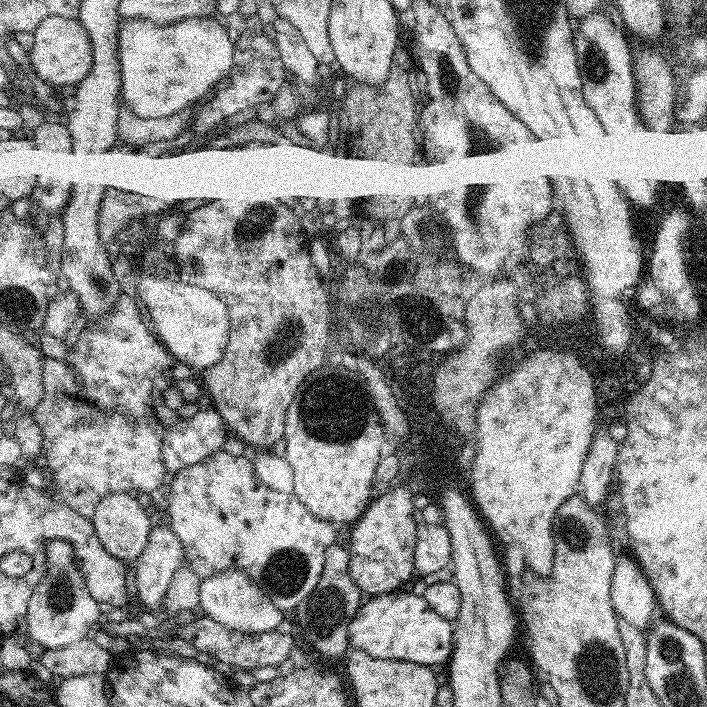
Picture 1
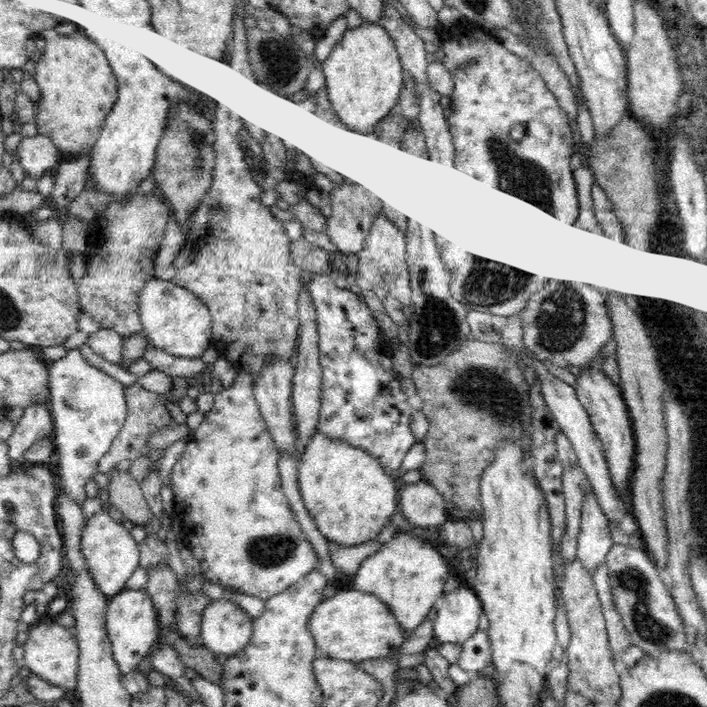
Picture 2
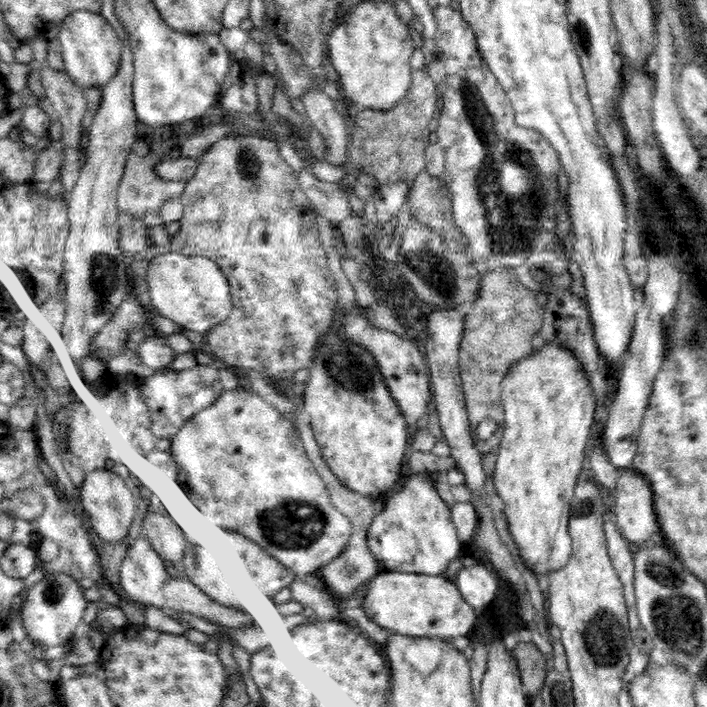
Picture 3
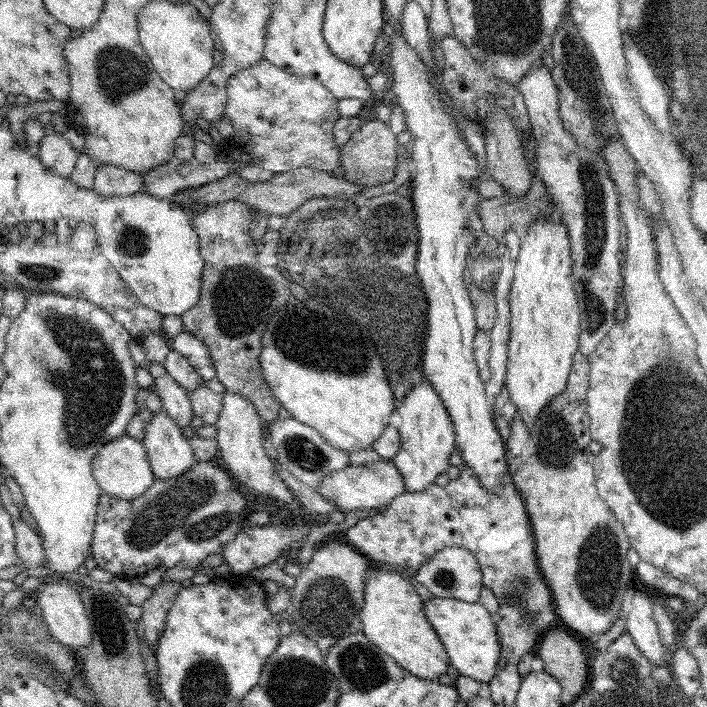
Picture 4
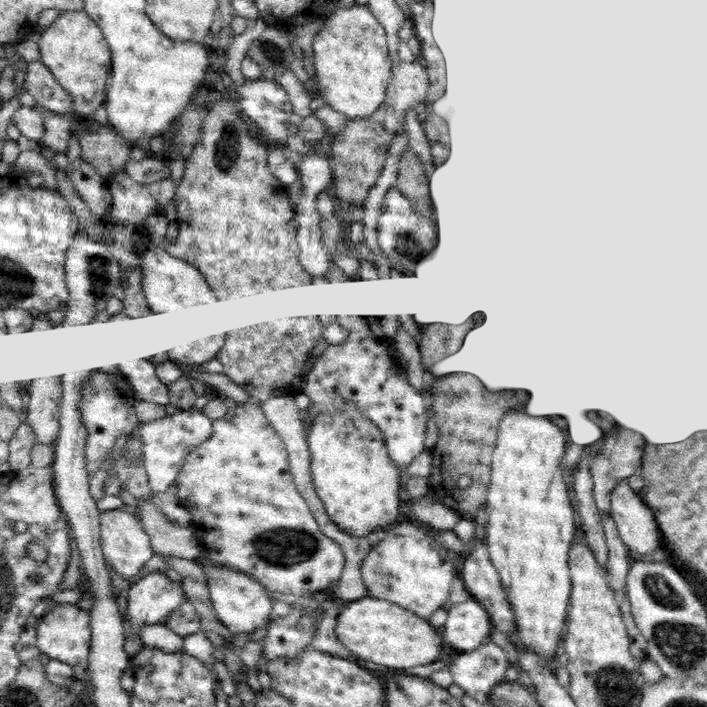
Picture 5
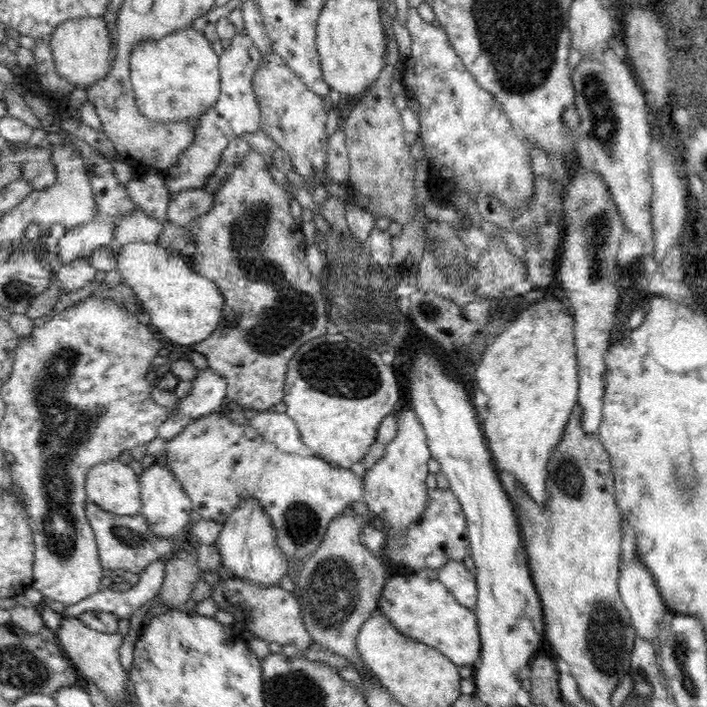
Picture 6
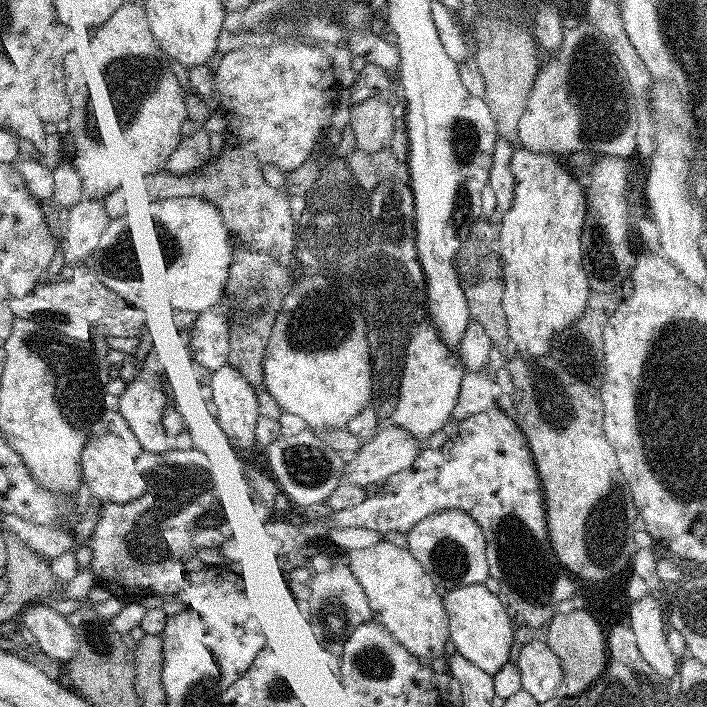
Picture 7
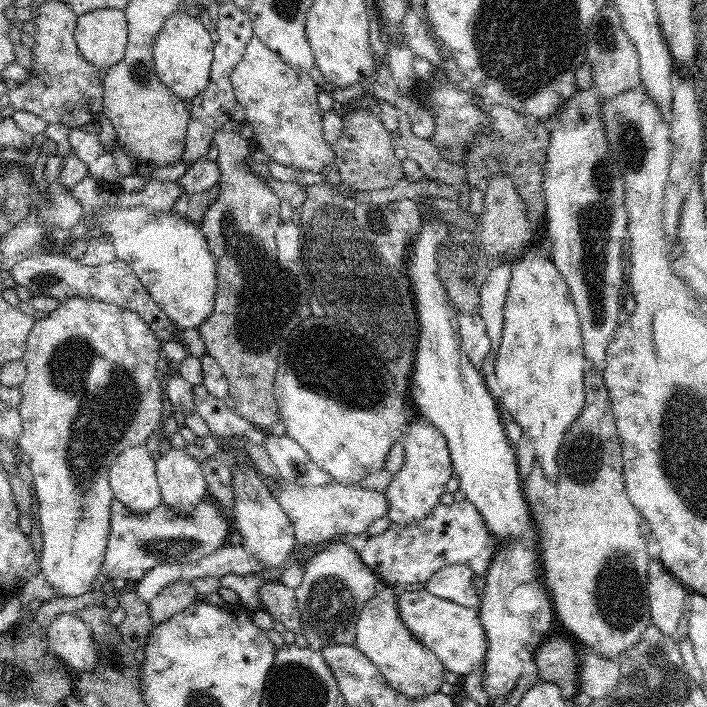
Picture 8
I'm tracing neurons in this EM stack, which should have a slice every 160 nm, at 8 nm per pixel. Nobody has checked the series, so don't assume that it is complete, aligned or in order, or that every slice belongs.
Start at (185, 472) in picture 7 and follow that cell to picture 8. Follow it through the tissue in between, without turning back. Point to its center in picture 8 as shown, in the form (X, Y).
(139, 543)

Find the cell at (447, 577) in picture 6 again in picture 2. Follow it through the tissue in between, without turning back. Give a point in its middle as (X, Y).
(458, 620)

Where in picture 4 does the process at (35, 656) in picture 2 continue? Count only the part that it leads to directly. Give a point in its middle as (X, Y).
(70, 388)

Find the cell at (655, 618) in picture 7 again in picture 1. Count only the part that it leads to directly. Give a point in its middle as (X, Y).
(633, 599)

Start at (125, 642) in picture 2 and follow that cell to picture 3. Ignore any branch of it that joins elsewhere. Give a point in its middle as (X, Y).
(144, 578)

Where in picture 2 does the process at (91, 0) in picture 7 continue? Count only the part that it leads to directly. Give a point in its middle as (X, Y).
(79, 87)

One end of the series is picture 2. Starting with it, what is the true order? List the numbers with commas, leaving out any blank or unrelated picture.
2, 5, 3, 1, 6, 8, 4, 7

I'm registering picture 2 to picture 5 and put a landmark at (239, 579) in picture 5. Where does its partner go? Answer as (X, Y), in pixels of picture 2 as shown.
(228, 584)

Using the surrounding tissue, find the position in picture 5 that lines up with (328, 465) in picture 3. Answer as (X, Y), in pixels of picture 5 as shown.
(322, 491)

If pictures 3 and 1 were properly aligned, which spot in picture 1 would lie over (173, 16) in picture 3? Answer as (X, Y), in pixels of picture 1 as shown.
(160, 18)

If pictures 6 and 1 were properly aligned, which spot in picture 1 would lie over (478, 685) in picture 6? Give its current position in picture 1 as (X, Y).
(454, 687)

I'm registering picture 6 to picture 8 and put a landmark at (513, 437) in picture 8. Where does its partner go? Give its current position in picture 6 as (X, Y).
(488, 420)

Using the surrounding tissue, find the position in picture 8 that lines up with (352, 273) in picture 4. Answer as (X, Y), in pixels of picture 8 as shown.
(349, 276)

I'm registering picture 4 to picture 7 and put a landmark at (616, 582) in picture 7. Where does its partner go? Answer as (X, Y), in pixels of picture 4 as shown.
(613, 602)

